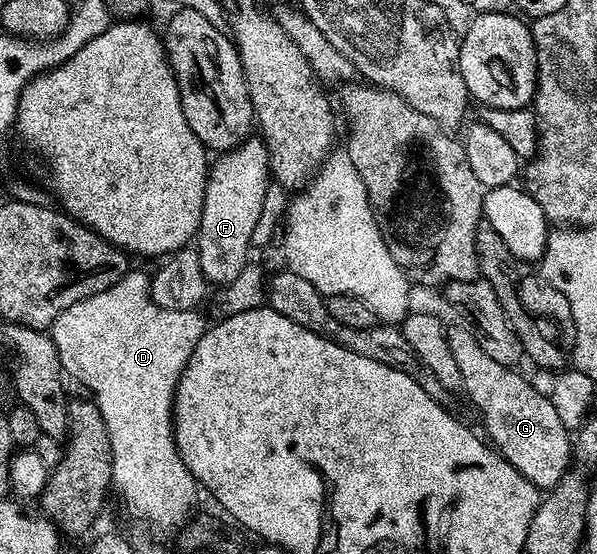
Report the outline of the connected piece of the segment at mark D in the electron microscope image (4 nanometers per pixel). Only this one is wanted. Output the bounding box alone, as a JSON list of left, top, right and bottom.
[49,271,205,530]

